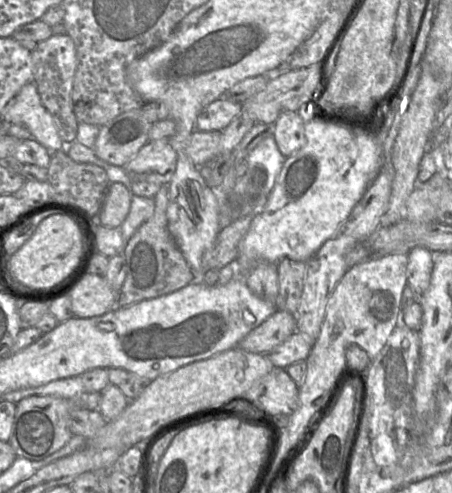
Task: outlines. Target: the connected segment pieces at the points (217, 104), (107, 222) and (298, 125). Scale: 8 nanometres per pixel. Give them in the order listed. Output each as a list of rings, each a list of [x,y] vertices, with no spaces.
[[[220,97],[208,104],[196,118],[196,130],[222,131],[243,111],[243,103]]]
[[[110,183],[97,216],[100,225],[120,228],[130,209],[131,192],[122,183]]]
[[[285,111],[273,125],[273,136],[280,152],[289,157],[305,144],[305,121],[298,111]]]

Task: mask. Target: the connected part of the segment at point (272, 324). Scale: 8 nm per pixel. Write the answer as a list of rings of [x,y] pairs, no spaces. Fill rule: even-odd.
[[[276,310],[247,334],[236,347],[251,353],[268,354],[296,331],[295,316],[287,311]]]

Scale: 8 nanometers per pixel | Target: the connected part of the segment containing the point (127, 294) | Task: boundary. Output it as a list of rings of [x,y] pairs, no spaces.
[[[161,185],[154,197],[153,215],[126,242],[122,255],[126,260],[126,277],[118,293],[116,307],[126,307],[142,300],[172,293],[197,279],[167,228],[168,186]]]

